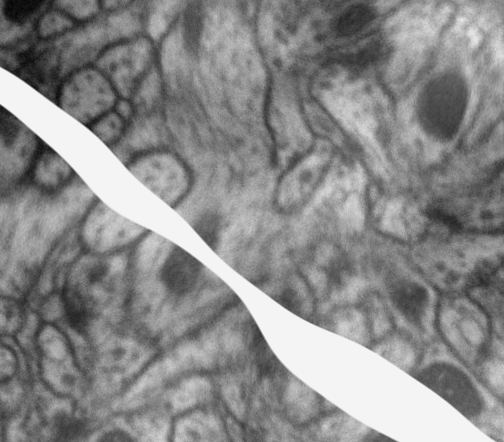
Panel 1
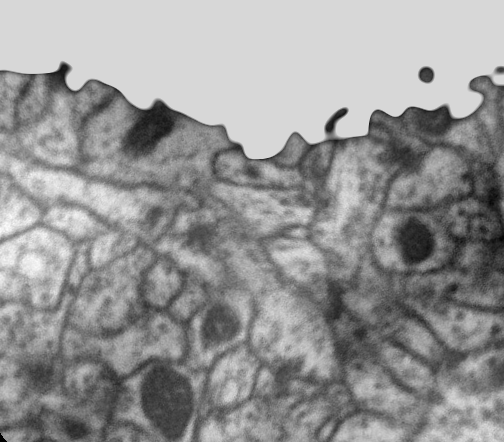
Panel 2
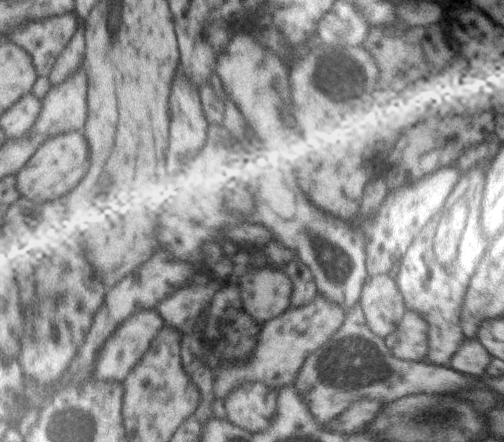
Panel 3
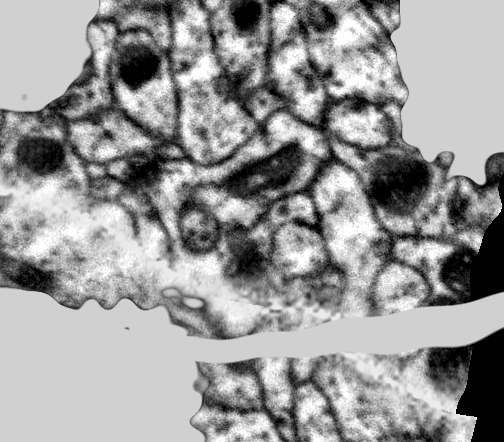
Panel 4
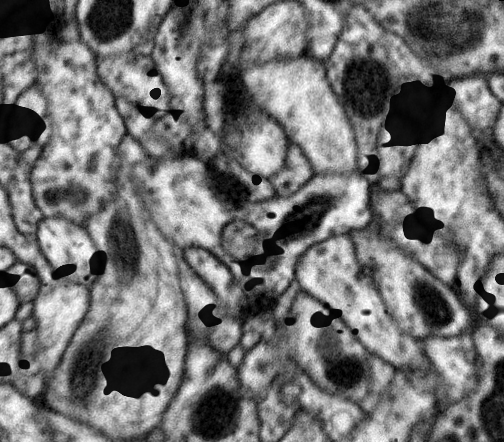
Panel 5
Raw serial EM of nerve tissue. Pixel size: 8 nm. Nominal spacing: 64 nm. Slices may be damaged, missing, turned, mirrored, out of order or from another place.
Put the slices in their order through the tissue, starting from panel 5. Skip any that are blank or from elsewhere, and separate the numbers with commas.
5, 4, 3, 1, 2

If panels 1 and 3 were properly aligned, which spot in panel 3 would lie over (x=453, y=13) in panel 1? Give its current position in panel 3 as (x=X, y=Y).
(x=336, y=1)

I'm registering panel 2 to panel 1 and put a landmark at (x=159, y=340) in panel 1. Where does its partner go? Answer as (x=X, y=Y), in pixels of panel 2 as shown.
(x=90, y=162)

